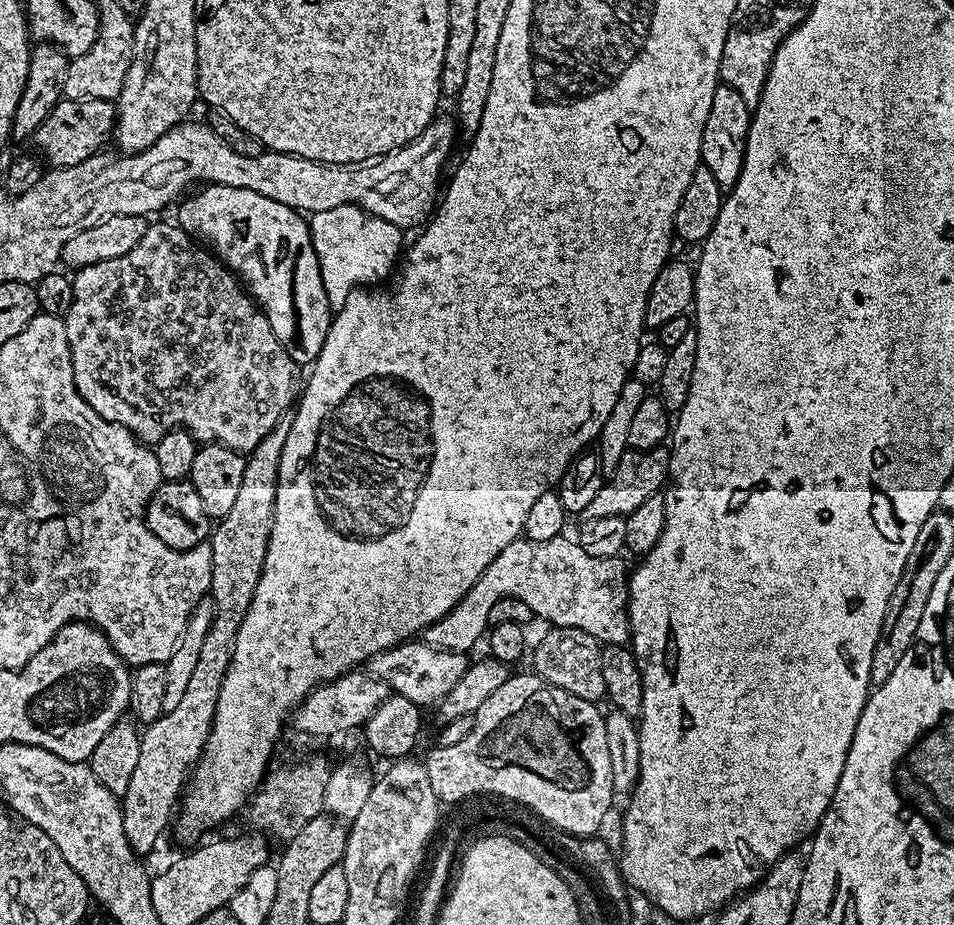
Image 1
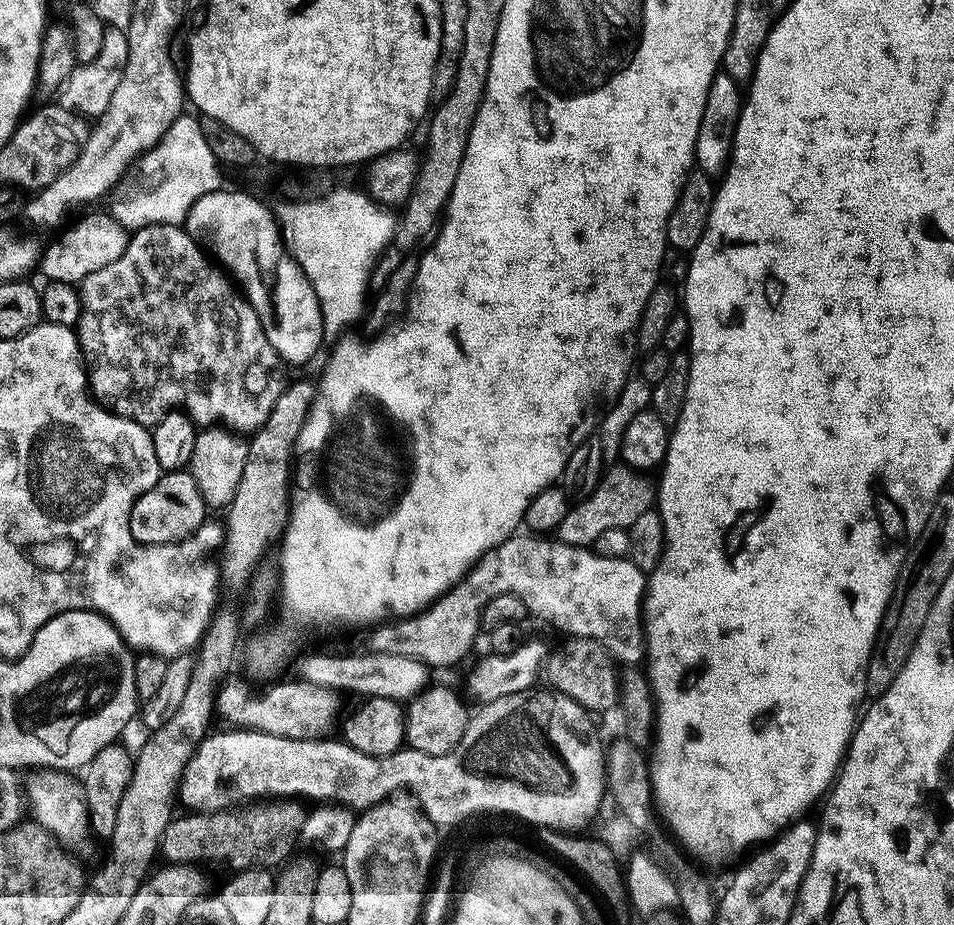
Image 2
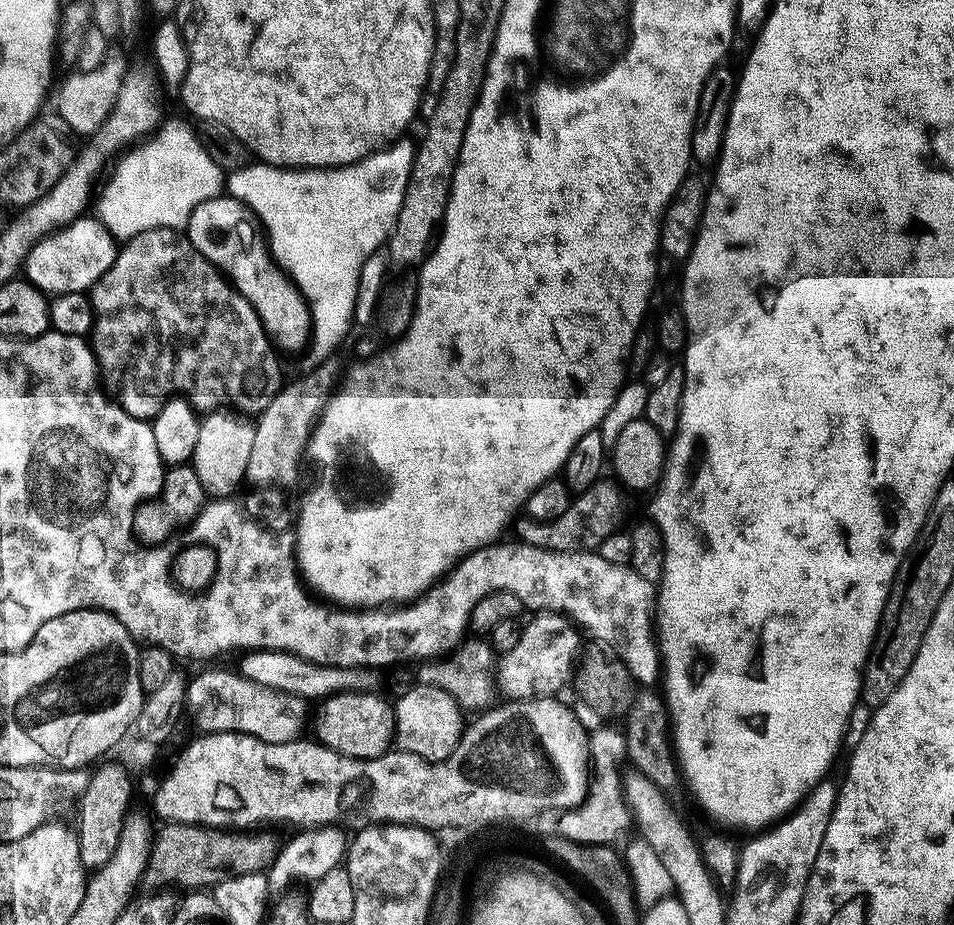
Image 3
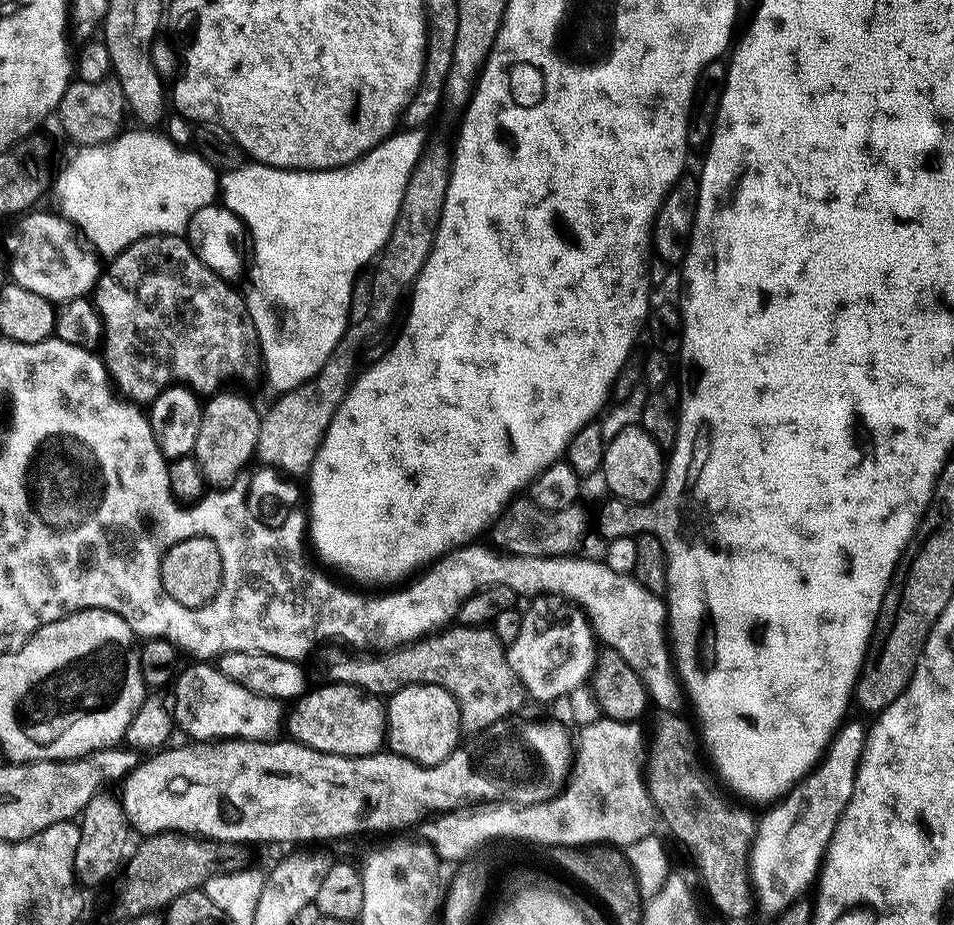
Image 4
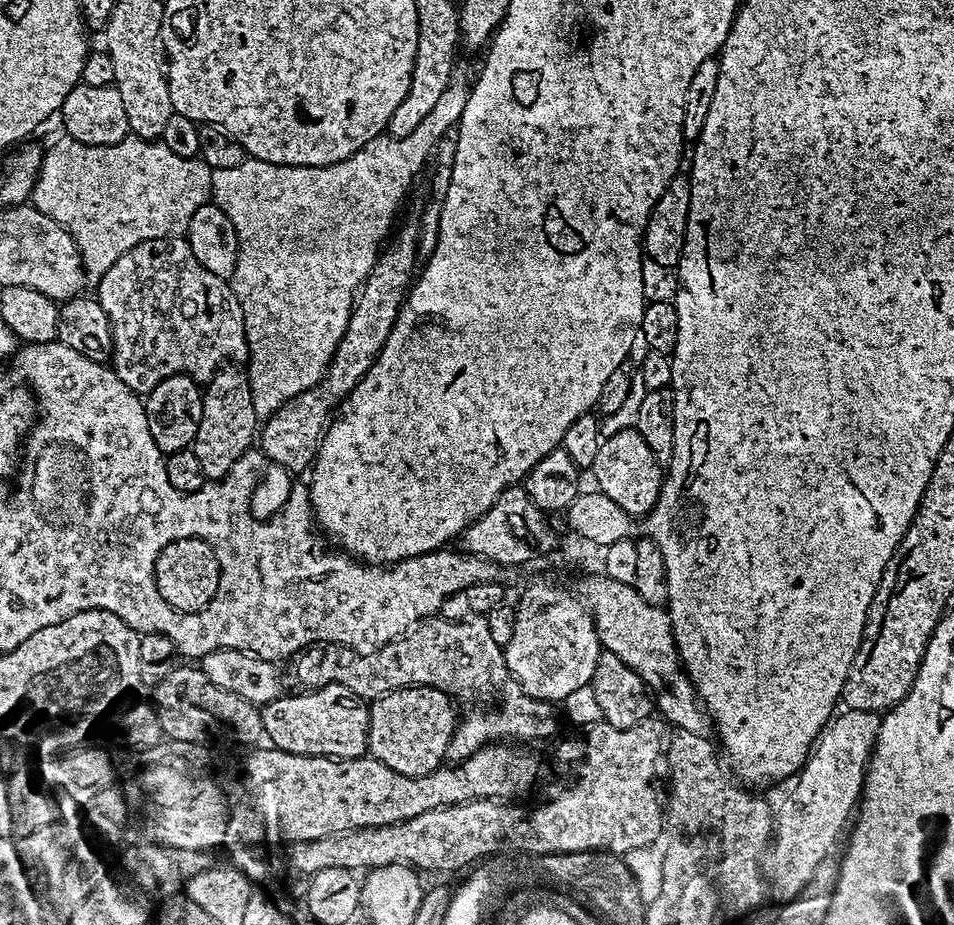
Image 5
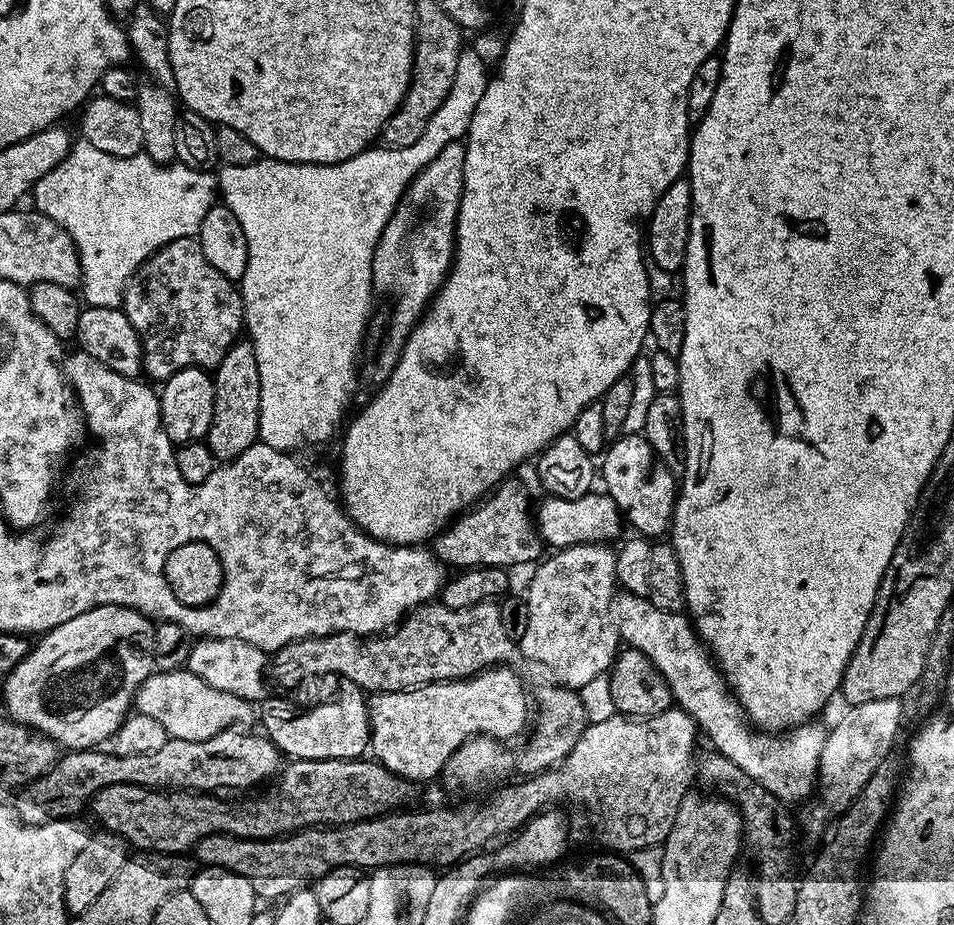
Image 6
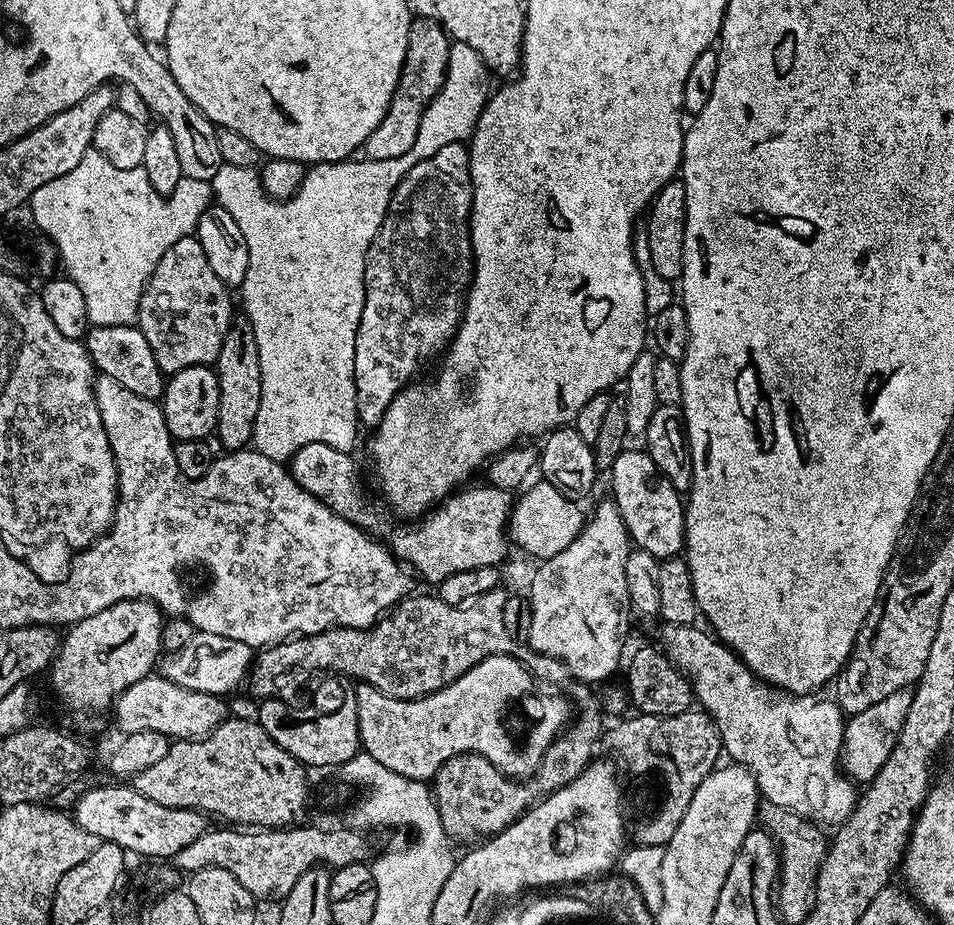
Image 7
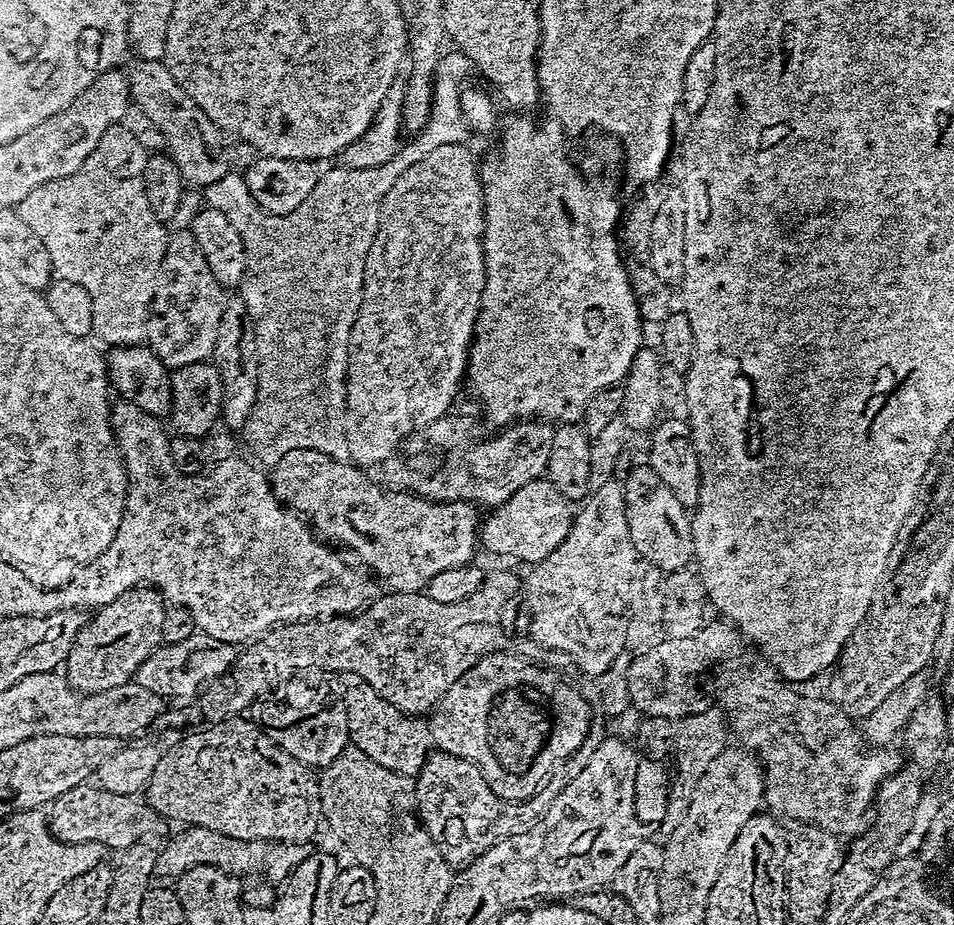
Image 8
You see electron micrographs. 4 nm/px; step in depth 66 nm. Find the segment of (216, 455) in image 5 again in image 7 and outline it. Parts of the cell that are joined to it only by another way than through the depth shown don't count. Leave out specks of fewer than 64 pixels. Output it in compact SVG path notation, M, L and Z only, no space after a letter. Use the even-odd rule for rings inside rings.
M233 319L214 367L218 378L218 418L215 439L220 439L224 450L247 449L252 444L252 431L254 422L258 418L258 406L262 398L262 366L258 358L258 342L254 338L254 330L249 320Z

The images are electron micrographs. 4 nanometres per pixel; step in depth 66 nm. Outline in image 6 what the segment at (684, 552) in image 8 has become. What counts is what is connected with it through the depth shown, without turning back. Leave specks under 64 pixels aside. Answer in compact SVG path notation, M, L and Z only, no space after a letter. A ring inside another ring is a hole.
M619 435L615 437L605 447L602 453L604 465L601 463L598 468L599 475L604 476L603 491L616 503L617 509L625 521L628 520L637 528L639 535L644 538L653 538L669 531L672 527L672 511L676 505L676 494L678 491L677 477L672 477L673 469L665 464L656 451L650 446L650 442L645 440L643 435L635 436Z

